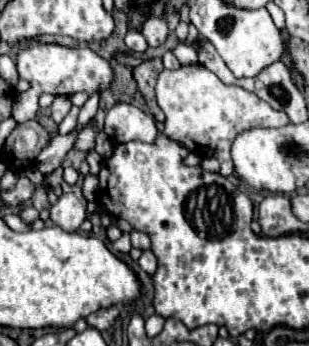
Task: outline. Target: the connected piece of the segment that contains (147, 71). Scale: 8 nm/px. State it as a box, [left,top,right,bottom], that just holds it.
[133,58,165,122]

